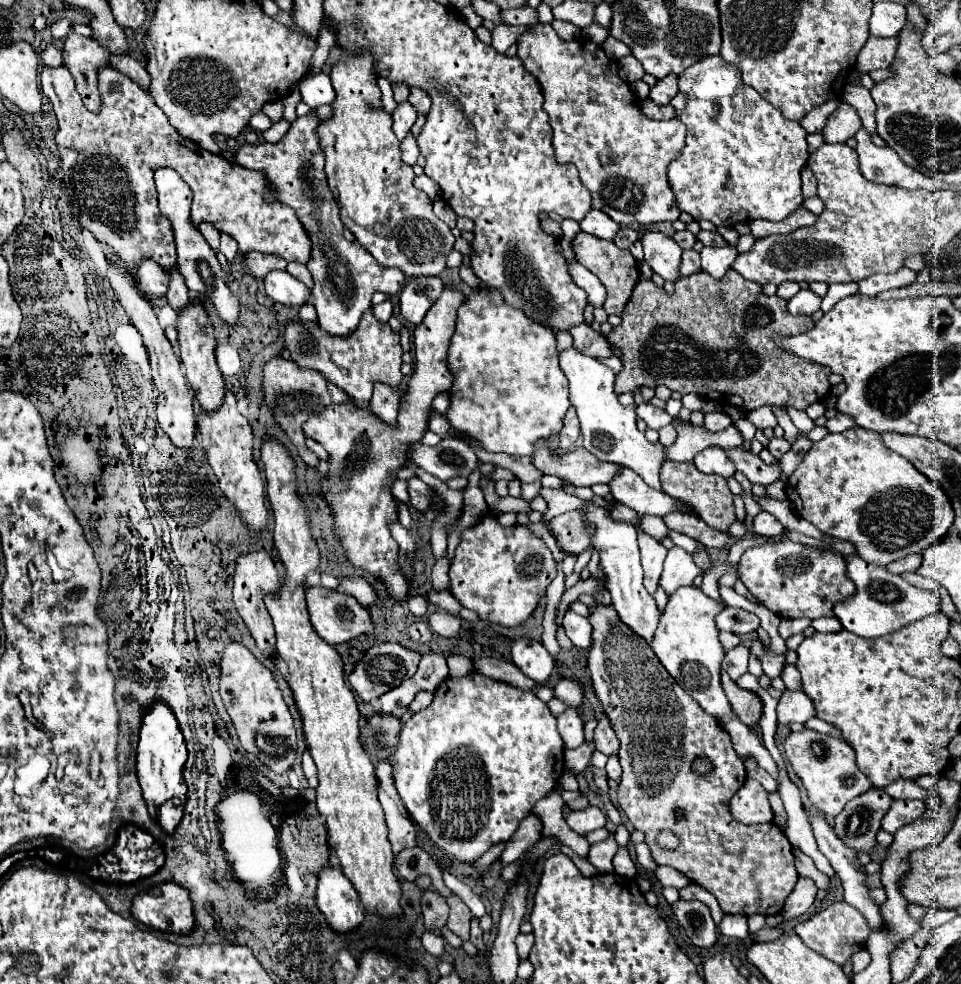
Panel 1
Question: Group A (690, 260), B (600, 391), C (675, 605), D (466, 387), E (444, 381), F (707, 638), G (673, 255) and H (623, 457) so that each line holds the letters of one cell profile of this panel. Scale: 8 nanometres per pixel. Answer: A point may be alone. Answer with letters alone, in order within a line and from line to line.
A
B H
C F
D
E
G

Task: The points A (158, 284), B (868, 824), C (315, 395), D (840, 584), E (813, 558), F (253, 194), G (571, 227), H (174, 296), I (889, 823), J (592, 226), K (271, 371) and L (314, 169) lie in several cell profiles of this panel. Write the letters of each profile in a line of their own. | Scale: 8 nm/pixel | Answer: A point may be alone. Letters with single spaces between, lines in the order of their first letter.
A
B
C K
D E
F
G
H
I
J
L

